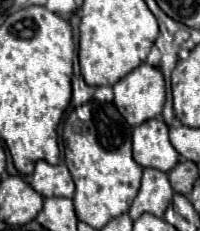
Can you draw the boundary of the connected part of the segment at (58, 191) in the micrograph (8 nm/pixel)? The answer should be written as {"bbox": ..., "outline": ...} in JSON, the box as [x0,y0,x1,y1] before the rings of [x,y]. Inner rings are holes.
{"bbox":[30,161,74,197],"outline":[[[38,161],[32,173],[30,185],[42,197],[72,197],[74,195],[74,181],[64,163],[50,165],[46,161]]]}

